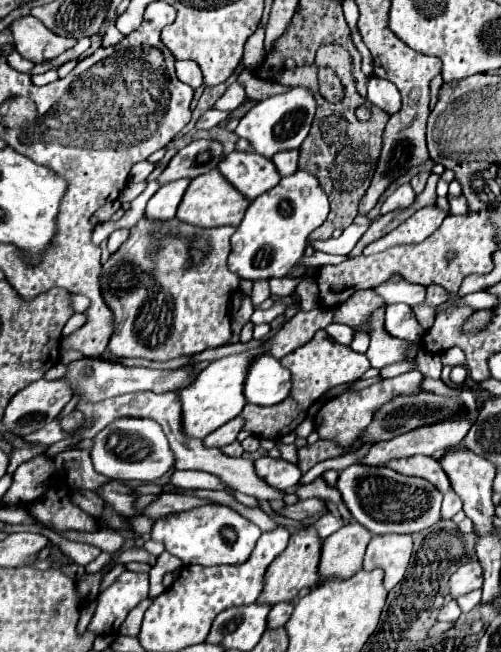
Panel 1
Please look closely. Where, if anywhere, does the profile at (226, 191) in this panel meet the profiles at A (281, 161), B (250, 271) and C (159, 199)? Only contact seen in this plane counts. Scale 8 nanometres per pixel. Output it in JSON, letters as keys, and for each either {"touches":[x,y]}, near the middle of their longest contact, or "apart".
{"A":"apart","B":{"touches":[244,214]},"C":{"touches":[182,196]}}

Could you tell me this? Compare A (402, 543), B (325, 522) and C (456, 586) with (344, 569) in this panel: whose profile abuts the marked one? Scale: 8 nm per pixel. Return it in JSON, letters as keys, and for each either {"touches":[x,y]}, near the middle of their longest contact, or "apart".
{"A":{"touches":[365,551]},"B":{"touches":[337,530]},"C":"apart"}

